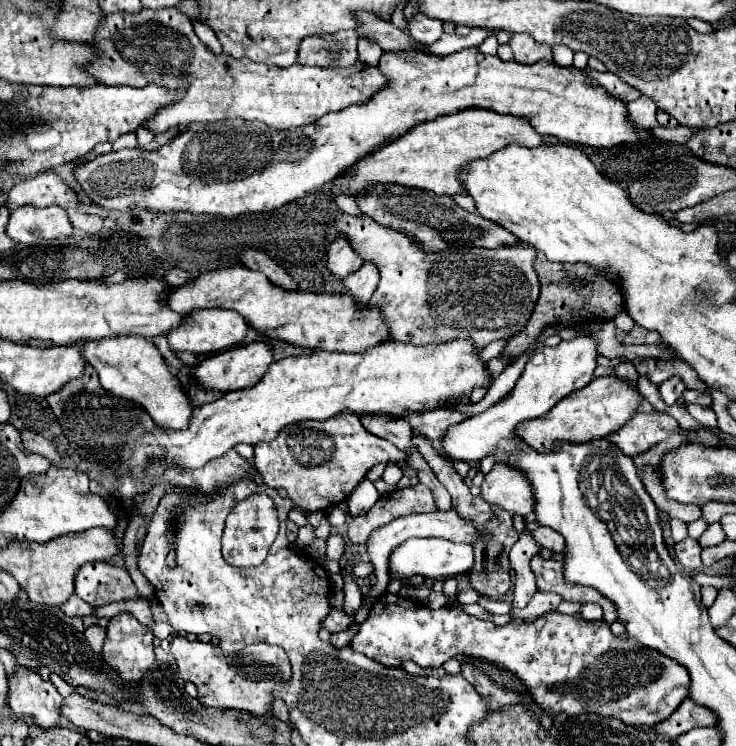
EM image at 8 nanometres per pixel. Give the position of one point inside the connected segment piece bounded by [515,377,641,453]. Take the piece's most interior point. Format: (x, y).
(605, 404)

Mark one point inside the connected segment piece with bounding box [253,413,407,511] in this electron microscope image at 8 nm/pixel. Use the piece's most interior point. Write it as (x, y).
(318, 463)

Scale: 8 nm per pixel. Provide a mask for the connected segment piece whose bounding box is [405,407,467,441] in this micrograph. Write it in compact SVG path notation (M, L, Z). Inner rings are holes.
M441 407L439 411L427 411L423 415L405 415L405 417L415 433L421 433L431 441L445 437L449 427L467 419L467 415L457 411L455 407Z

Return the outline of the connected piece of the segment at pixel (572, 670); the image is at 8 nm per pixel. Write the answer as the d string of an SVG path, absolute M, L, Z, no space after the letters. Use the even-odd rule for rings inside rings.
M385 593L373 603L369 617L365 619L365 623L361 623L361 629L353 637L351 647L387 667L401 667L401 659L415 659L415 663L419 663L421 667L441 667L447 657L481 657L485 661L497 663L507 671L513 671L533 695L537 705L551 717L563 711L567 715L591 711L597 715L623 719L623 723L627 725L653 727L665 721L681 705L681 701L689 695L691 685L689 671L683 665L679 665L675 659L667 659L667 655L659 651L643 647L635 639L621 641L617 635L611 633L611 627L605 619L587 621L581 615L563 615L559 611L547 611L533 621L519 619L509 625L495 627L491 621L467 615L459 607L441 607L437 611L431 611L429 607L415 601Z

